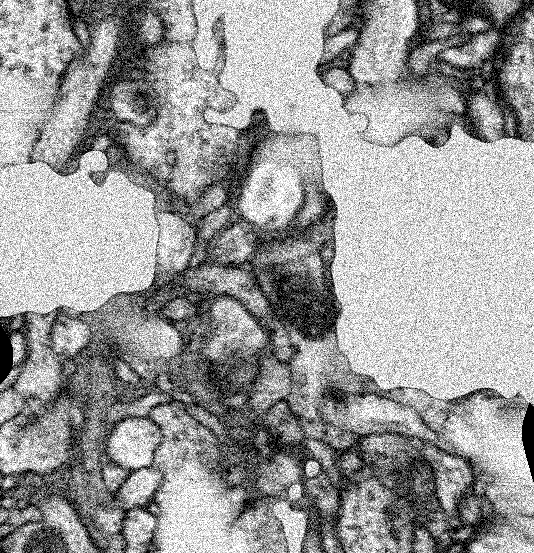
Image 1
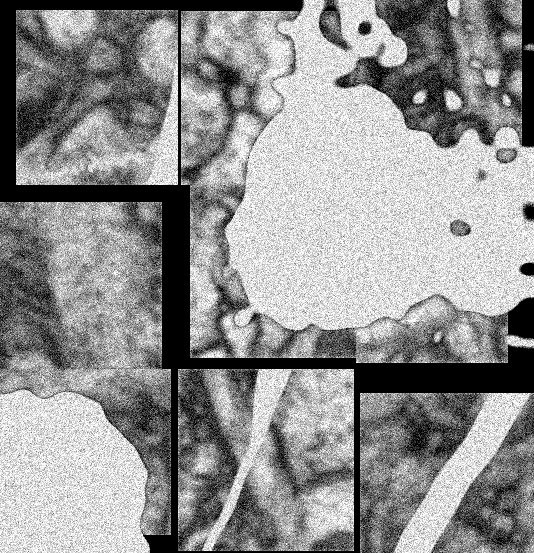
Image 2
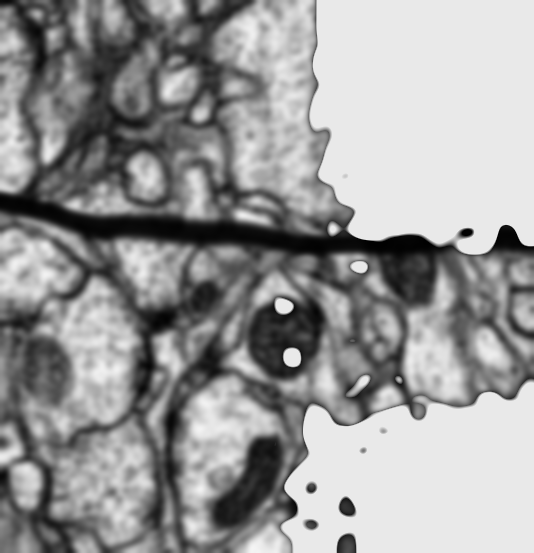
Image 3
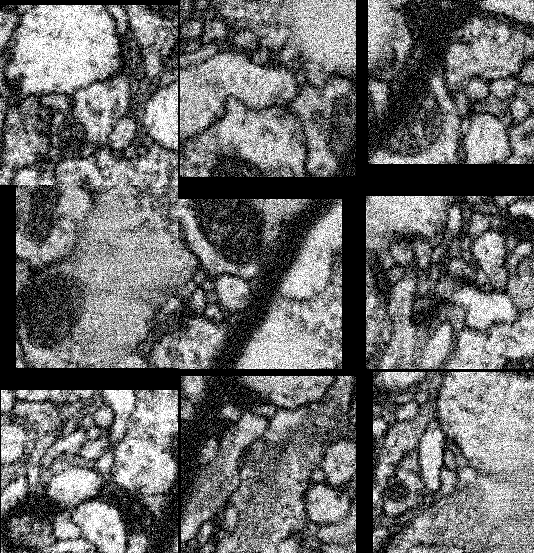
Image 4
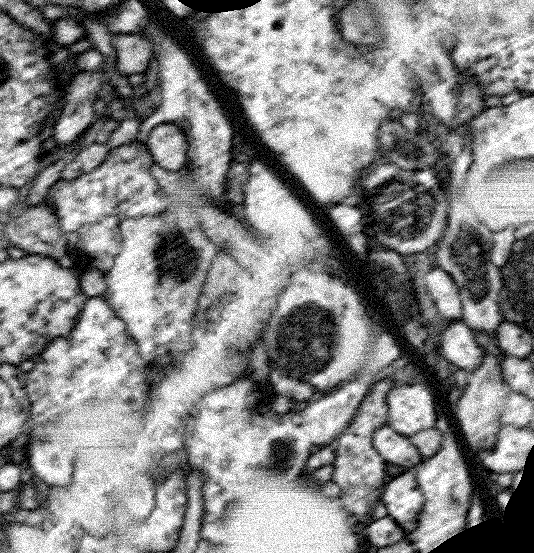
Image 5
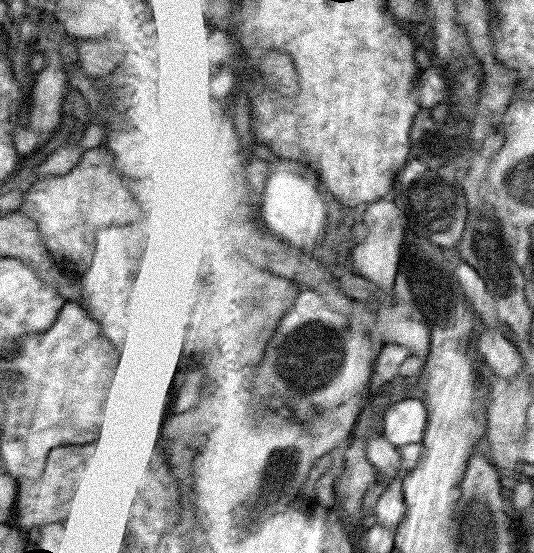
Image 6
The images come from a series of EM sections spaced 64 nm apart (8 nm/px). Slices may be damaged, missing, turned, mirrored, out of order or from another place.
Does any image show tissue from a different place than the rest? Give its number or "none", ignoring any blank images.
4

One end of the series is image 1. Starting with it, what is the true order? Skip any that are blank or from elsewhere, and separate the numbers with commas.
1, 2, 5, 6, 3

